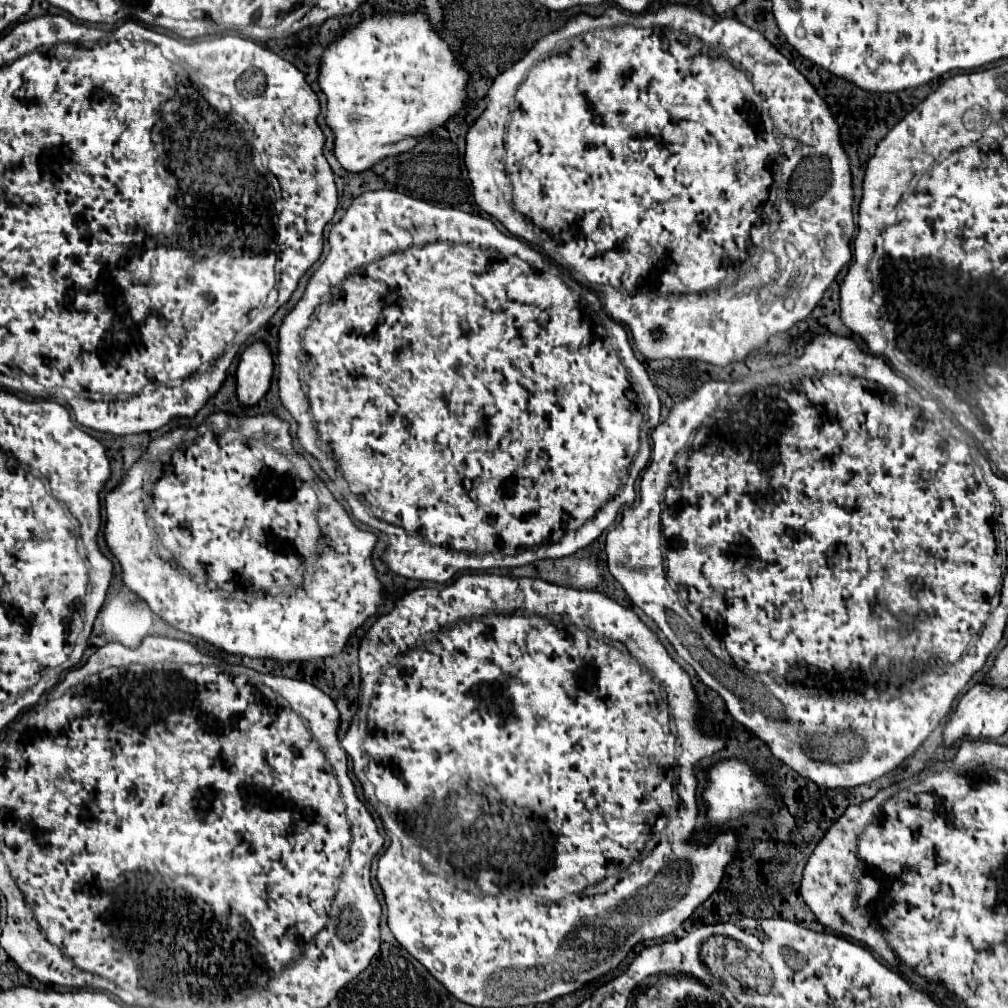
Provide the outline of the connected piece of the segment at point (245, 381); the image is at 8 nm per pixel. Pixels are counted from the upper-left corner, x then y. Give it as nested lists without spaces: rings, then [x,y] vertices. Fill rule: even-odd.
[[[264,342],[248,346],[236,370],[236,398],[240,406],[254,406],[270,388],[274,362]]]

